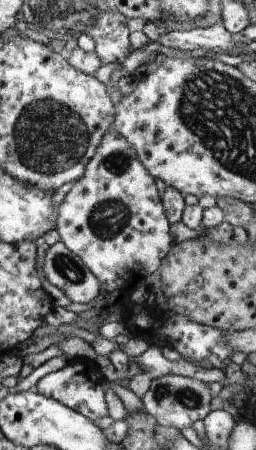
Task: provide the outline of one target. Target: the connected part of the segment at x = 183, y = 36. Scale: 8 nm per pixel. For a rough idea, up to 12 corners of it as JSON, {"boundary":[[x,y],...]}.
{"boundary":[[221,21],[206,28],[171,30],[167,49],[231,53],[236,42]]}

